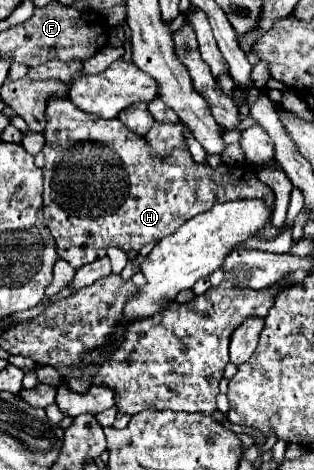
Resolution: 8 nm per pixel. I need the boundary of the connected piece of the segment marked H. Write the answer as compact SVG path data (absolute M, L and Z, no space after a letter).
M54 98L48 102L46 108L46 130L44 130L44 158L46 158L46 166L44 166L44 224L48 226L50 234L54 236L56 242L56 252L60 258L68 260L72 268L82 268L84 264L90 264L96 260L96 250L98 248L108 248L108 246L120 246L122 250L140 250L146 244L156 244L158 240L162 240L164 236L176 232L184 222L188 222L190 218L194 218L196 214L208 212L216 202L226 202L226 200L248 200L248 198L256 198L256 200L264 200L264 204L268 204L268 208L274 208L274 190L258 180L258 166L250 164L250 162L238 162L238 164L220 164L218 168L212 168L210 164L198 164L192 160L192 154L188 150L182 148L174 148L168 156L152 156L152 146L144 136L134 134L132 130L128 130L118 118L112 120L104 120L98 116L92 116L88 112L82 112L78 106L74 106L70 100L62 100L62 98Z

